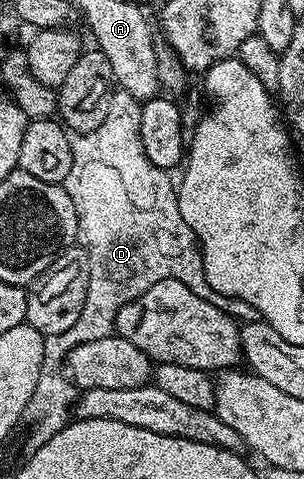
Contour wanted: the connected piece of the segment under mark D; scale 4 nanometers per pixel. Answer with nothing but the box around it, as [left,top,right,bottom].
[24,89,261,452]

